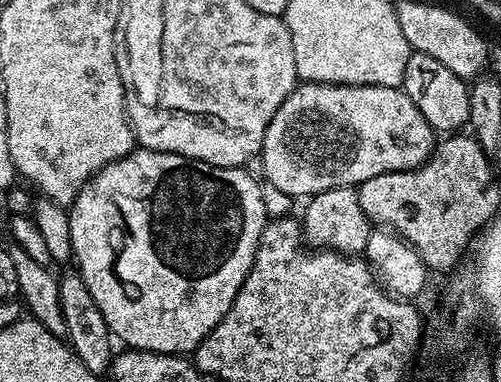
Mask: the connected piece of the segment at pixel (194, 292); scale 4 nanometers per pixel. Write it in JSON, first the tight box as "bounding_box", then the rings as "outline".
{"bounding_box":[68,147,266,356],"outline":[[[141,147],[126,154],[121,160],[110,162],[85,182],[68,212],[72,255],[80,277],[86,282],[86,290],[90,290],[90,298],[94,298],[94,302],[98,302],[98,310],[102,310],[102,318],[106,318],[106,326],[119,343],[120,340],[124,343],[121,345],[137,352],[157,352],[171,356],[192,354],[210,334],[210,330],[214,330],[214,326],[218,326],[218,322],[222,322],[222,318],[226,318],[226,314],[254,262],[254,254],[258,250],[258,242],[262,238],[262,230],[266,223],[265,189],[260,188],[259,183],[261,184],[261,181],[255,175],[245,171],[243,167],[210,166],[206,162],[198,162],[194,158]]]}

